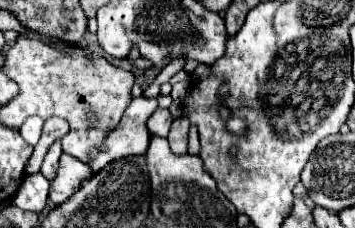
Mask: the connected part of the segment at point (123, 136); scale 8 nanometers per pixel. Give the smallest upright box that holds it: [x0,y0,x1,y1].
[92,98,158,172]

